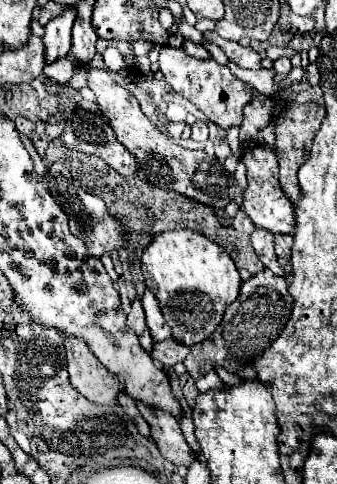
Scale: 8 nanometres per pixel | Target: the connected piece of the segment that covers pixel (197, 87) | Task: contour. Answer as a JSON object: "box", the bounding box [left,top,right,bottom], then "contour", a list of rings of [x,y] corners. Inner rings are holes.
{"box":[159,46,255,130],"contour":[[[163,46],[159,52],[159,70],[177,94],[193,102],[219,128],[229,130],[233,126],[241,126],[243,106],[247,106],[253,100],[255,88],[235,78],[227,66],[217,64],[213,58],[197,60],[197,58],[187,56],[181,48]]]}

